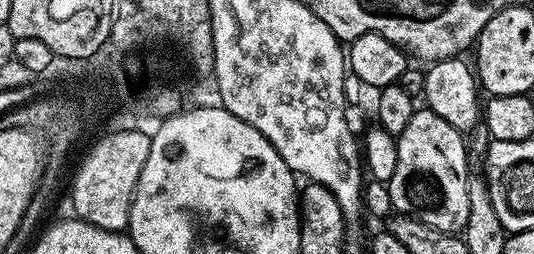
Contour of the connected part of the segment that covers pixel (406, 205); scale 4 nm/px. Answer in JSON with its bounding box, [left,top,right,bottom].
[387,106,471,233]

